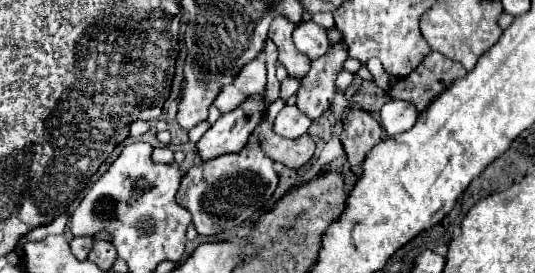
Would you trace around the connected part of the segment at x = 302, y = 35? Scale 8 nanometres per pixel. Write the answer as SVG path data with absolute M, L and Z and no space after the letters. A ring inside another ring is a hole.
M302 22L298 30L294 30L294 46L300 54L308 58L320 58L330 50L326 30L314 22Z

